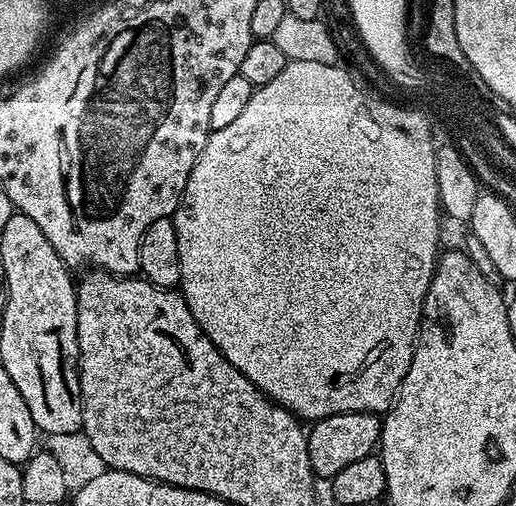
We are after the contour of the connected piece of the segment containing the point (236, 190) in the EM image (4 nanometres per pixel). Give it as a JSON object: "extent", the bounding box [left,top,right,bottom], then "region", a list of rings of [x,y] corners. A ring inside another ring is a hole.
{"extent":[173,60,441,423],"region":[[[288,60],[285,71],[277,75],[270,83],[258,86],[252,92],[249,103],[241,110],[241,116],[234,123],[229,123],[229,127],[221,127],[214,130],[209,135],[197,163],[193,163],[193,171],[189,175],[189,183],[185,183],[183,197],[179,201],[178,207],[173,214],[173,220],[177,227],[177,251],[181,259],[181,275],[179,276],[178,288],[183,294],[185,303],[189,311],[193,311],[193,319],[209,335],[209,339],[245,375],[255,384],[260,391],[266,393],[268,397],[277,405],[282,405],[289,412],[307,423],[314,423],[323,417],[332,417],[338,413],[373,413],[376,415],[386,414],[387,410],[395,404],[401,383],[409,371],[409,363],[415,354],[415,341],[419,337],[419,324],[424,321],[423,300],[429,291],[429,283],[435,274],[435,262],[441,256],[439,249],[439,192],[437,191],[437,171],[435,170],[435,148],[431,138],[432,122],[426,112],[420,112],[418,108],[412,113],[403,113],[403,109],[391,109],[391,105],[375,105],[375,101],[367,101],[363,93],[355,90],[352,80],[344,73],[336,71],[333,66],[317,62],[297,62]]]}

